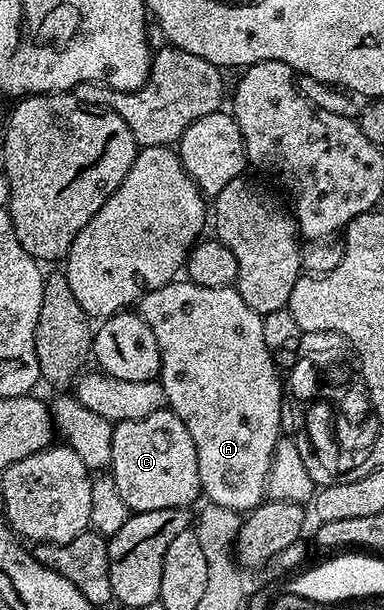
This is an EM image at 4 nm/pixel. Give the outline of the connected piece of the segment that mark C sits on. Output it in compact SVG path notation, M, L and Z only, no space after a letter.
M172 410L147 414L147 418L114 424L111 458L113 459L112 478L130 513L168 508L188 509L189 504L195 503L197 496L199 500L202 495L195 442L191 442L191 434L187 434L187 426L183 426L183 422Z

